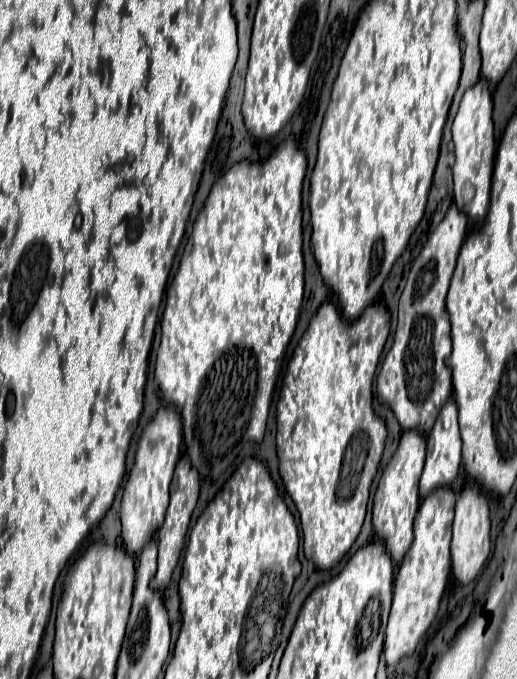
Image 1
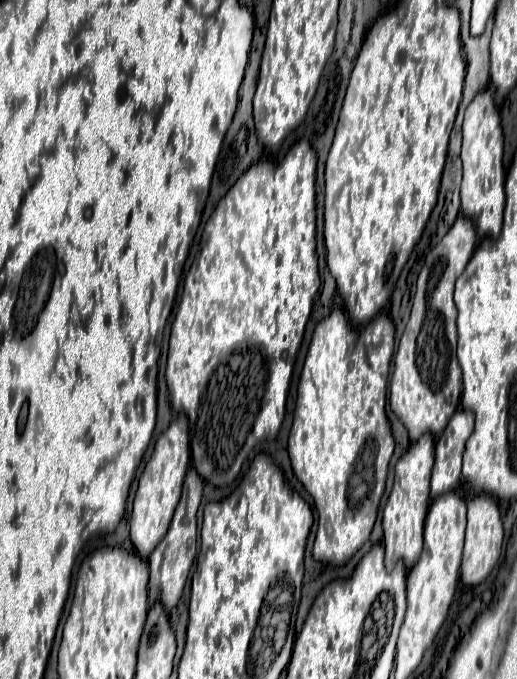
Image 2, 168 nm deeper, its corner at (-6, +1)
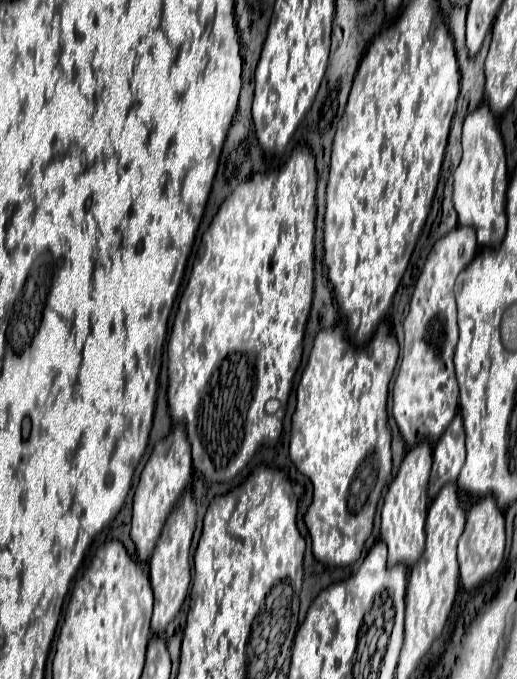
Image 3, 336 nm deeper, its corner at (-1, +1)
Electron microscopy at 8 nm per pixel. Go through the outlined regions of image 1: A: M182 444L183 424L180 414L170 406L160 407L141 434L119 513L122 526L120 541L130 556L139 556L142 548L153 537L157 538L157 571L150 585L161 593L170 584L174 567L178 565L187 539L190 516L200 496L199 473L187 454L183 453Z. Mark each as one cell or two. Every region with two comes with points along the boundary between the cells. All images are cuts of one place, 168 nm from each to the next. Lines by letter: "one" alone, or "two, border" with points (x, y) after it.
A: two, border (182, 452), (173, 470), (168, 490), (168, 505), (156, 536)

